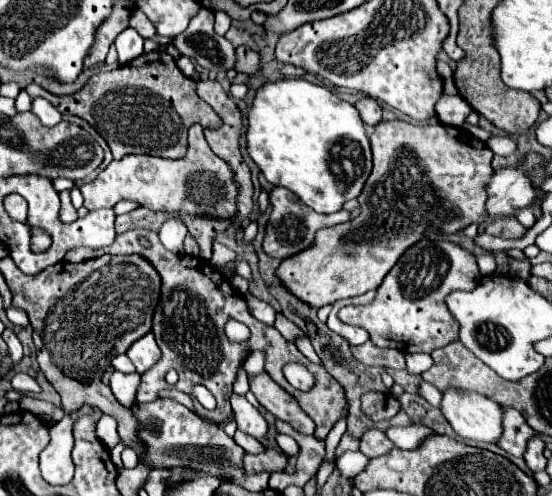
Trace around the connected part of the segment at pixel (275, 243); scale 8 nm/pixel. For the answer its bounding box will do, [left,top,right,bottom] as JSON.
[263,186,351,260]

